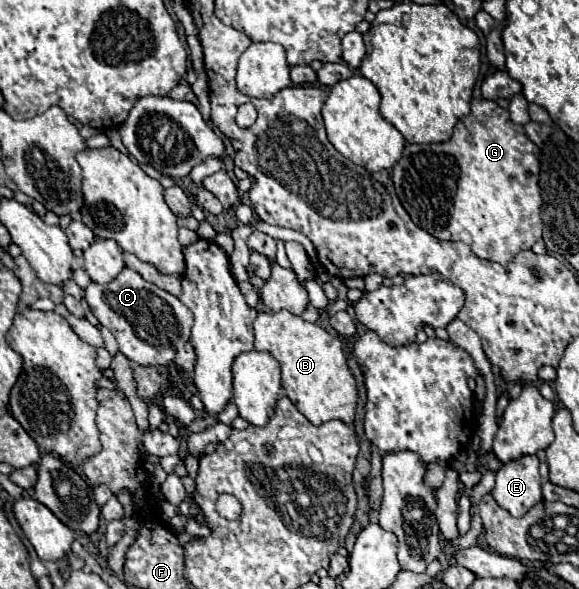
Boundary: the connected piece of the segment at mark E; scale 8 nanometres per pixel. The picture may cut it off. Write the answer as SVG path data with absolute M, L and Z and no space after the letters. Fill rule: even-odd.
M524 455L514 463L506 463L496 473L496 487L492 491L496 503L506 509L514 517L526 515L536 503L542 501L542 481L538 473L538 457L536 455Z

